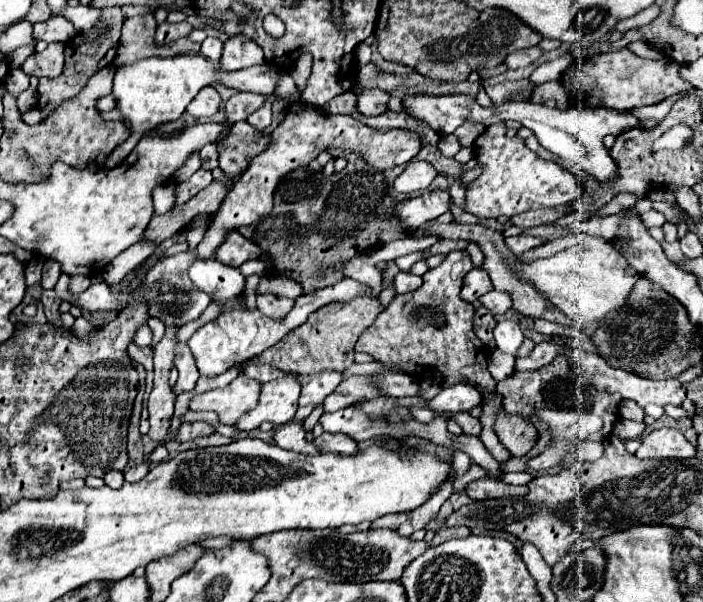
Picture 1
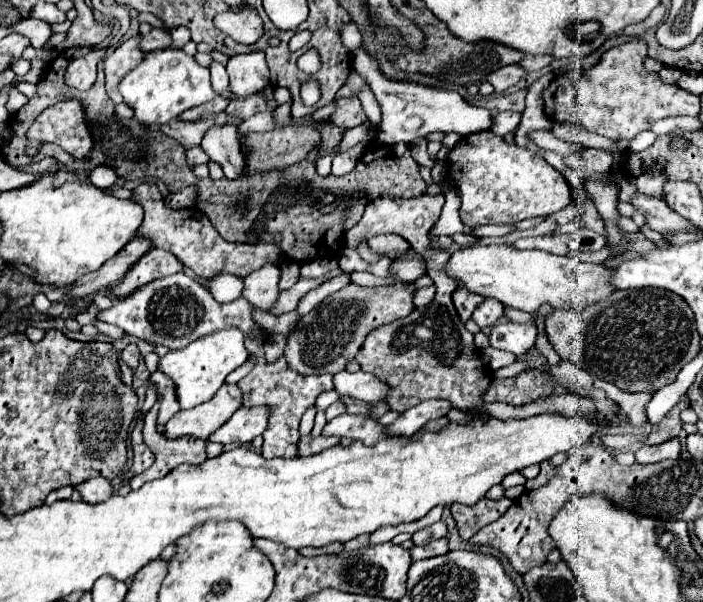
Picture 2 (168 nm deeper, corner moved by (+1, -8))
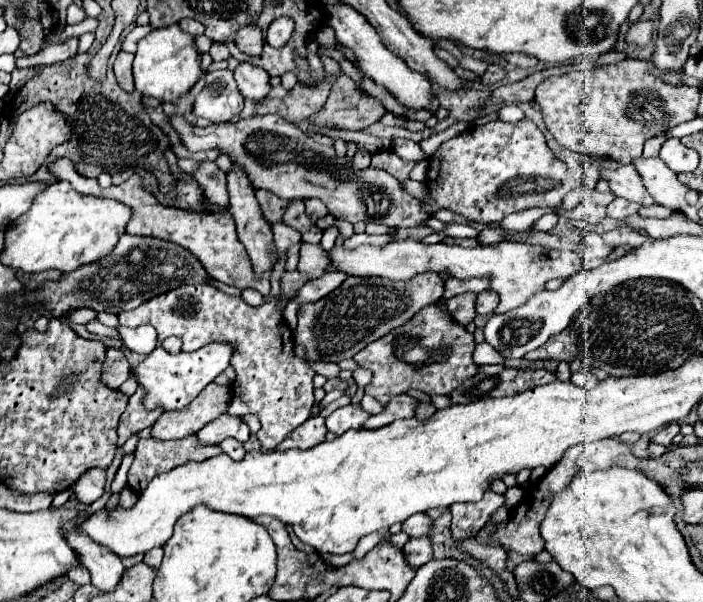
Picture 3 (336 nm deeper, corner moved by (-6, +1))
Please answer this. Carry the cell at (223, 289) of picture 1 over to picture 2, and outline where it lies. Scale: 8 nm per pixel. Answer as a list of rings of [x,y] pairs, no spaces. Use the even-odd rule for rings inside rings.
[[[217,273],[217,277],[211,277],[207,281],[207,289],[213,299],[217,299],[217,303],[233,303],[237,297],[241,297],[243,279],[233,277],[231,273]]]

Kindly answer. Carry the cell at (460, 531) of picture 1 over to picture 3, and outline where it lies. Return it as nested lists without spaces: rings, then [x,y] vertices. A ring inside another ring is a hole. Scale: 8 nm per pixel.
[[[424,536],[422,538],[412,538],[404,544],[402,552],[404,552],[404,556],[406,556],[406,560],[412,568],[420,568],[422,564],[426,564],[432,558],[432,544]]]

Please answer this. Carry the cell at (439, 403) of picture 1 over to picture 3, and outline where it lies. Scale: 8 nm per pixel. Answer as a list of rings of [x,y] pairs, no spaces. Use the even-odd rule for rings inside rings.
[[[400,394],[400,396],[392,398],[392,400],[384,406],[384,410],[382,410],[380,414],[370,416],[370,418],[364,422],[364,428],[376,430],[376,428],[382,428],[382,426],[392,424],[392,422],[398,420],[398,418],[410,418],[410,416],[414,416],[416,402],[418,402],[416,398],[406,396],[406,394]]]

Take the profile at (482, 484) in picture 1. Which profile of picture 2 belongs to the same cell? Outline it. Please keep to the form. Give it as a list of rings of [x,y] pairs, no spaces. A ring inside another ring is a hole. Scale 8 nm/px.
[[[505,496],[496,501],[483,497],[471,506],[454,503],[450,506],[450,511],[457,521],[459,535],[463,539],[471,539],[481,527],[499,519],[501,513],[505,513],[512,504],[513,500]]]

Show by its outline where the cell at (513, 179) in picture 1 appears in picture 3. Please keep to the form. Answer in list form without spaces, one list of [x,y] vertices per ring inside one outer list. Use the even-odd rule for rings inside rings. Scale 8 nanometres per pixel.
[[[518,120],[516,124],[508,122],[488,122],[484,126],[468,128],[460,136],[446,140],[428,160],[428,172],[426,172],[426,190],[428,196],[422,202],[424,212],[434,216],[438,210],[446,208],[460,216],[464,216],[468,222],[500,222],[512,212],[522,212],[528,208],[556,208],[566,192],[570,190],[566,164],[560,162],[554,152],[546,146],[544,134],[532,120]]]

